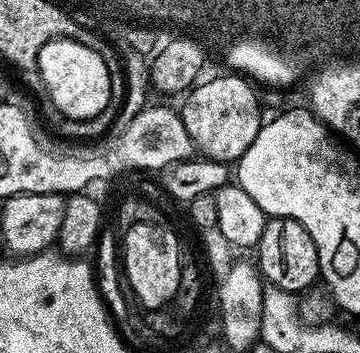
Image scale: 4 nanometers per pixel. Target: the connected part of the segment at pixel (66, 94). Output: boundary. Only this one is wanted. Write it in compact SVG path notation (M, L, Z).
M57 38L44 44L44 48L40 48L36 72L42 77L42 86L52 100L52 104L56 104L56 108L64 117L89 120L104 111L105 106L109 104L110 76L108 66L102 59L102 55L93 51L92 48L85 47L84 44L76 43L70 38Z

